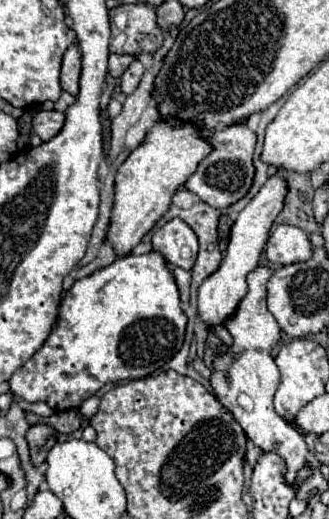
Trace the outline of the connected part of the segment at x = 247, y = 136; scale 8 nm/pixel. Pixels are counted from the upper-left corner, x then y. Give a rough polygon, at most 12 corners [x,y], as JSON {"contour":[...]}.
{"contour":[[245,123],[219,127],[211,155],[185,187],[225,209],[255,177],[257,135]]}

